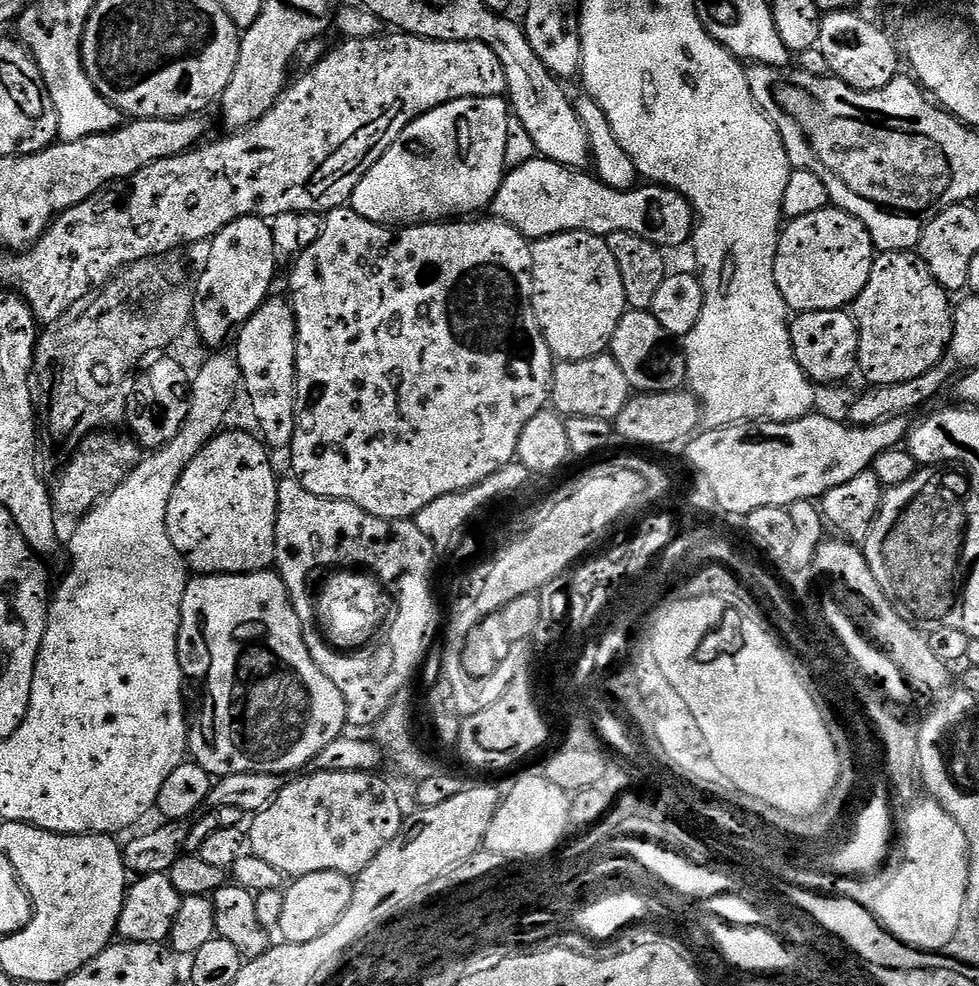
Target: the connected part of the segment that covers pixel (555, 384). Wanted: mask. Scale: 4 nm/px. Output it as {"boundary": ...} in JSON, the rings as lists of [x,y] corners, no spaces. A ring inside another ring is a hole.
{"boundary":[[[611,354],[586,358],[585,360],[565,360],[552,369],[552,395],[550,404],[561,416],[581,416],[582,418],[602,418],[615,421],[630,398],[626,374],[618,367]]]}

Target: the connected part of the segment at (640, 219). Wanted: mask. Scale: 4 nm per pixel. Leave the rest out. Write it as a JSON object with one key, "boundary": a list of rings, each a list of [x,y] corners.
{"boundary":[[[537,158],[511,169],[505,175],[498,194],[492,199],[490,212],[495,219],[506,221],[532,242],[556,236],[560,232],[589,232],[605,238],[610,234],[629,232],[638,234],[638,238],[646,238],[646,242],[661,250],[680,248],[683,244],[685,247],[691,241],[696,226],[696,214],[692,210],[692,203],[672,188],[651,182],[643,186],[637,186],[626,192],[614,190],[587,171],[573,170],[552,160]]]}

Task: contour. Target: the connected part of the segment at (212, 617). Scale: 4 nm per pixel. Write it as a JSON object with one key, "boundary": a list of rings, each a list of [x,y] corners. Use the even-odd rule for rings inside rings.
{"boundary":[[[265,570],[265,571],[263,571],[263,572],[239,572],[239,574],[238,574],[238,575],[237,575],[237,576],[205,576],[205,575],[203,575],[203,574],[196,574],[196,575],[193,575],[193,576],[192,576],[192,577],[191,577],[191,579],[189,579],[189,582],[188,582],[188,585],[187,585],[187,586],[186,586],[186,590],[185,590],[185,591],[184,591],[184,597],[183,597],[183,598],[182,598],[182,610],[181,610],[181,611],[180,611],[180,633],[179,633],[179,634],[178,634],[178,646],[177,646],[177,647],[176,647],[176,653],[177,653],[177,654],[178,654],[178,658],[179,658],[179,659],[180,659],[180,668],[181,668],[181,669],[182,669],[182,671],[184,671],[184,679],[185,679],[185,681],[188,681],[188,682],[190,682],[190,688],[191,688],[191,691],[192,691],[192,688],[193,688],[193,690],[194,690],[194,691],[196,691],[196,692],[197,692],[197,694],[198,694],[198,695],[200,695],[200,697],[198,697],[198,698],[197,698],[197,700],[196,700],[196,704],[197,704],[197,706],[198,706],[198,707],[200,707],[200,709],[198,709],[198,710],[197,710],[197,712],[196,712],[196,717],[194,717],[194,718],[193,718],[193,717],[191,717],[191,720],[190,720],[190,727],[189,727],[189,730],[188,730],[188,752],[189,752],[189,753],[190,753],[190,756],[191,756],[191,759],[192,759],[192,760],[193,760],[193,761],[194,761],[194,762],[195,762],[195,763],[196,763],[196,764],[197,764],[197,765],[198,765],[198,766],[202,766],[202,770],[206,770],[206,771],[207,771],[207,772],[208,772],[208,775],[209,775],[209,776],[211,776],[211,777],[213,777],[213,778],[219,778],[219,777],[222,777],[222,776],[229,776],[229,775],[230,775],[230,774],[250,774],[250,773],[251,773],[251,772],[257,772],[257,773],[258,773],[258,774],[274,774],[274,775],[275,775],[275,776],[284,776],[284,775],[285,775],[285,774],[289,774],[289,773],[288,773],[288,772],[296,772],[296,771],[297,771],[297,772],[296,772],[296,773],[299,773],[299,772],[300,772],[300,771],[301,771],[301,770],[304,770],[304,769],[300,769],[300,770],[299,770],[299,768],[304,768],[304,767],[306,767],[306,766],[307,766],[307,764],[308,764],[308,767],[309,767],[309,765],[311,765],[311,764],[312,764],[312,763],[313,763],[313,761],[315,761],[315,759],[316,759],[316,756],[317,756],[317,755],[318,755],[318,754],[322,754],[322,750],[326,750],[326,746],[330,746],[330,742],[334,742],[334,741],[335,741],[335,740],[337,740],[337,738],[339,738],[339,737],[340,737],[340,736],[342,736],[342,735],[345,735],[345,732],[346,732],[346,725],[347,725],[347,724],[348,724],[348,711],[347,711],[347,710],[346,710],[346,704],[345,704],[345,702],[344,702],[344,699],[343,699],[343,698],[342,698],[342,694],[341,694],[341,693],[340,693],[340,692],[339,692],[339,690],[338,690],[338,689],[336,689],[336,687],[335,687],[335,686],[334,686],[334,682],[330,682],[330,678],[326,678],[326,674],[322,674],[322,670],[318,670],[318,666],[317,666],[317,665],[316,665],[316,663],[315,663],[315,662],[314,662],[314,660],[313,660],[313,659],[312,659],[312,658],[310,658],[310,652],[309,652],[309,651],[308,651],[308,650],[306,650],[306,642],[305,642],[305,641],[304,641],[304,639],[303,639],[303,638],[302,638],[302,626],[301,626],[301,625],[300,625],[300,623],[299,623],[299,622],[298,622],[298,614],[294,614],[294,606],[293,606],[293,605],[292,605],[292,599],[291,599],[291,598],[290,598],[290,594],[289,594],[289,593],[288,593],[288,591],[287,591],[287,590],[286,590],[286,586],[285,586],[285,585],[284,585],[284,583],[283,583],[283,582],[282,582],[282,578],[281,578],[281,577],[280,577],[280,574],[279,574],[279,572],[277,572],[277,571],[275,571],[275,570]]]}

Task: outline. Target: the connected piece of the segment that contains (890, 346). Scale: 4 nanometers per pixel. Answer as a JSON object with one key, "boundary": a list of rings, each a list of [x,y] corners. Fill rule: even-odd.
{"boundary":[[[915,251],[881,252],[872,261],[870,278],[850,305],[858,330],[856,367],[872,386],[921,378],[945,359],[952,336],[953,301]]]}

